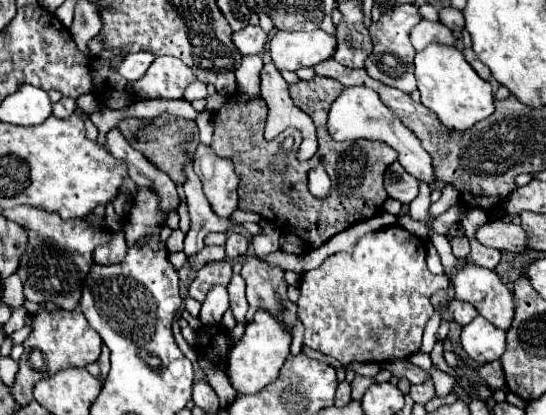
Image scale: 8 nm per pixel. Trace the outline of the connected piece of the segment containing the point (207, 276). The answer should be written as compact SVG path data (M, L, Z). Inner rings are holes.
M228 260L222 262L210 262L206 264L202 270L198 270L196 278L192 280L192 284L188 286L188 294L192 298L196 298L198 302L204 302L206 292L216 286L216 284L228 284L232 278L232 266Z

